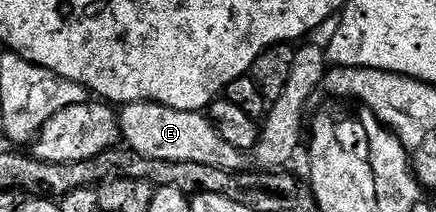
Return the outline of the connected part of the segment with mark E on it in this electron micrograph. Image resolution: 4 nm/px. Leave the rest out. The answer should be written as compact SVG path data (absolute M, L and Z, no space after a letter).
M133 101L125 104L118 116L123 144L138 155L178 163L206 163L206 167L233 171L241 168L241 150L230 147L203 112L178 111L157 101Z

